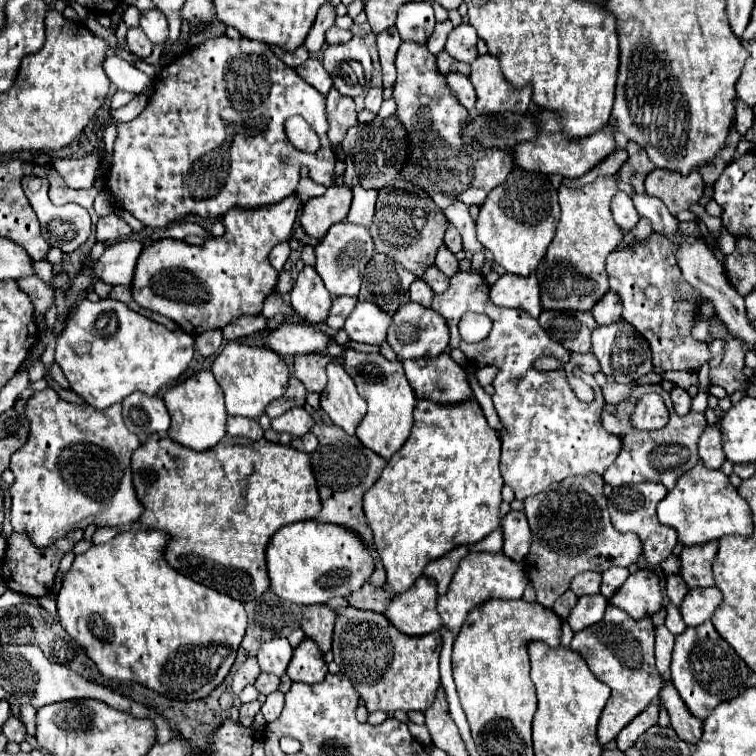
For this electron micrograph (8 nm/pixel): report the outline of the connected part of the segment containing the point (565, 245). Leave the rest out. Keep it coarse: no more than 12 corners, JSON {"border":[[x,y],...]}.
{"border":[[617,177],[559,187],[561,219],[537,269],[545,311],[589,311],[625,233]]}

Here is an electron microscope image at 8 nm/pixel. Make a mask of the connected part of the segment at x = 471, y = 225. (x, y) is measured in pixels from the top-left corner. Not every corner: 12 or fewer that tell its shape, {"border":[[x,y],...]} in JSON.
{"border":[[463,203],[443,213],[459,229],[463,249],[477,253],[483,245],[475,237],[475,221]]}

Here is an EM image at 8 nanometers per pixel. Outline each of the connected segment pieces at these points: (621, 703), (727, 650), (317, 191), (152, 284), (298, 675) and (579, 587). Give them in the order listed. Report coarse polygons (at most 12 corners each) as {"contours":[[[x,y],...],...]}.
{"contours":[[[615,607],[571,649],[611,687],[601,745],[657,697],[655,627]],[[711,621],[675,635],[671,681],[705,719],[749,669]],[[303,175],[295,193],[303,203],[327,191]],[[299,199],[141,251],[133,299],[197,337],[259,315]],[[303,639],[287,675],[301,683],[319,683],[327,663],[319,645]],[[579,573],[571,581],[577,597],[599,593],[601,573]]]}

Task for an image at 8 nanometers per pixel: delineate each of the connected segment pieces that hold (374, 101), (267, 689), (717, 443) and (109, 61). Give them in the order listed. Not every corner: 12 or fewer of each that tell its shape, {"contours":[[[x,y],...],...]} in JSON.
{"contours":[[[381,87],[369,89],[365,107],[373,113],[379,111],[383,103]],[[261,673],[255,689],[261,695],[271,695],[279,687],[279,677]],[[707,425],[699,439],[699,457],[709,469],[725,461],[721,433]],[[117,55],[105,73],[121,91],[141,93],[149,77]]]}

